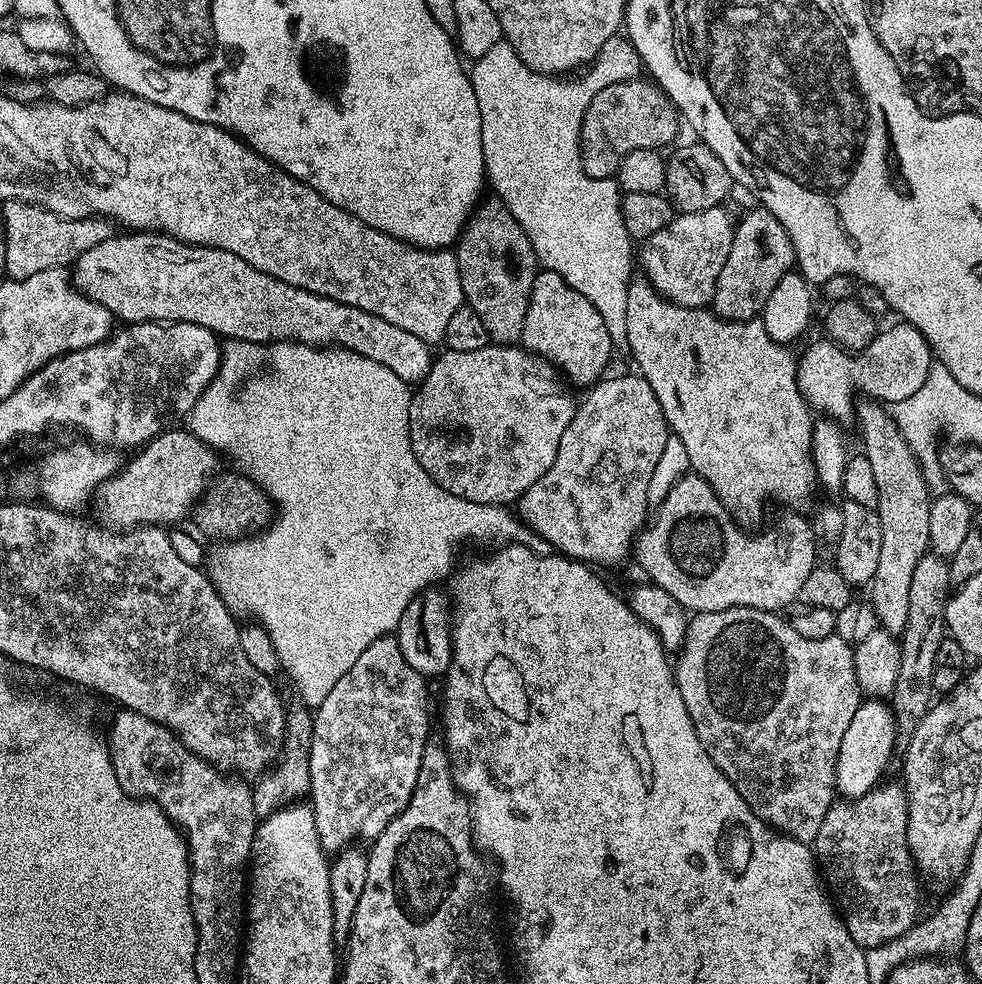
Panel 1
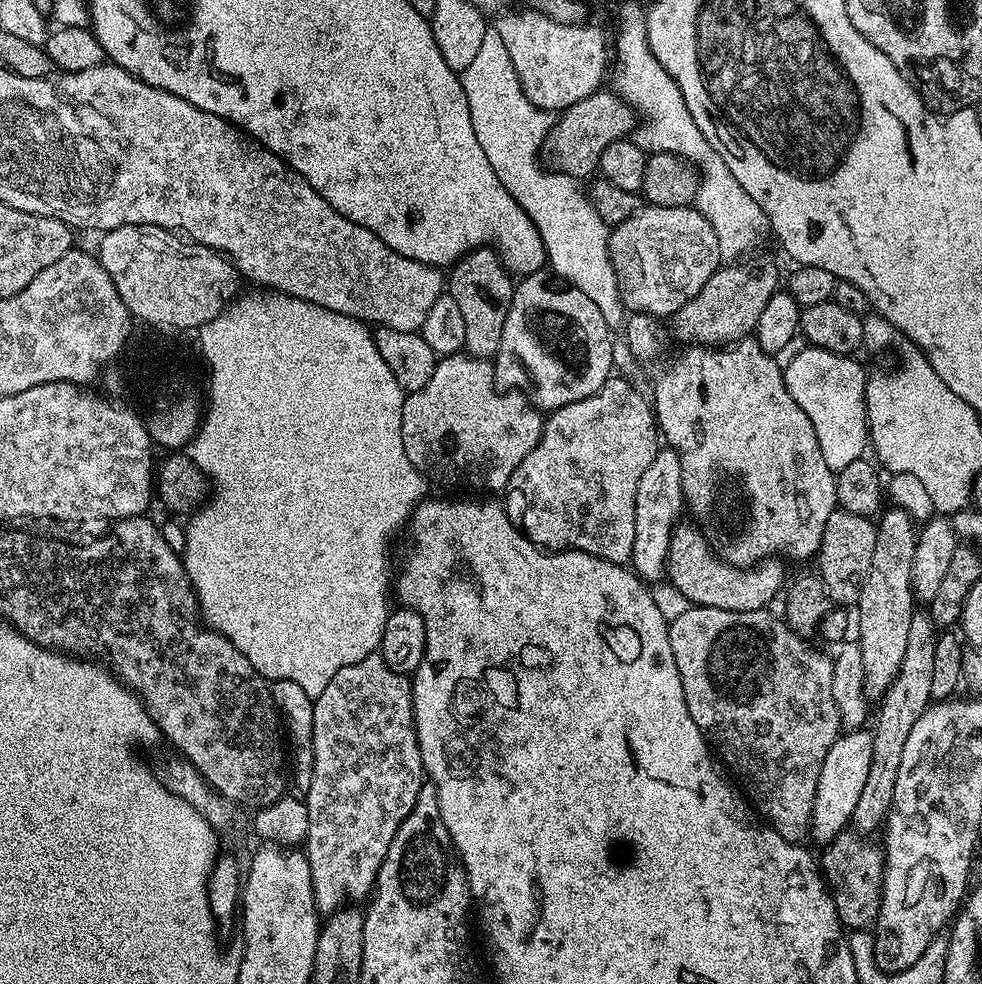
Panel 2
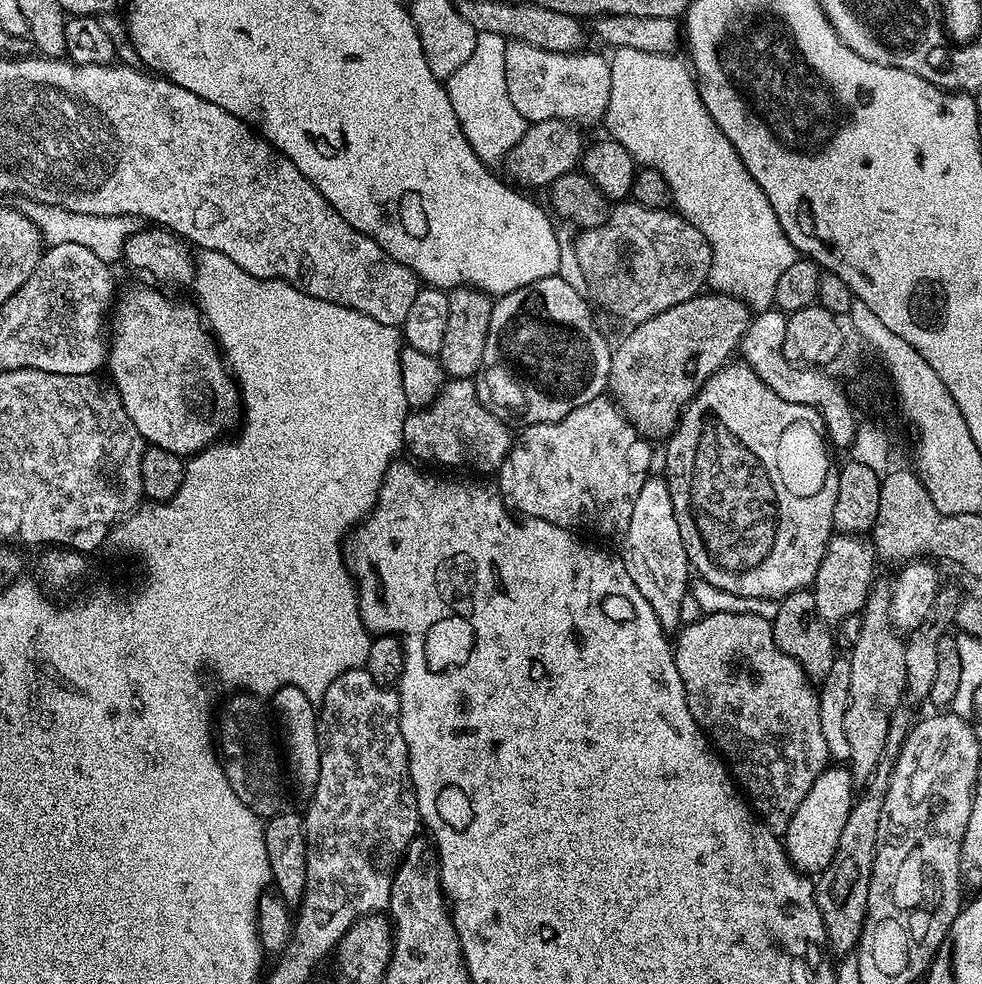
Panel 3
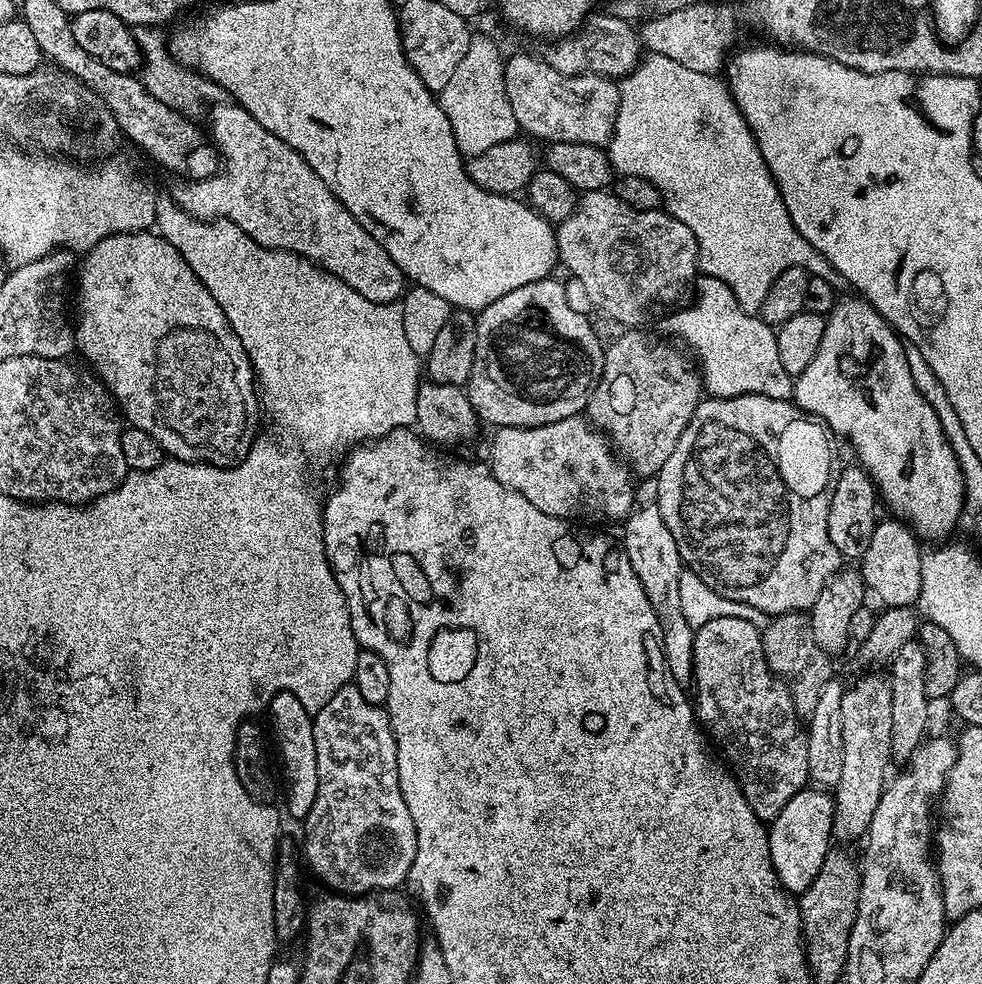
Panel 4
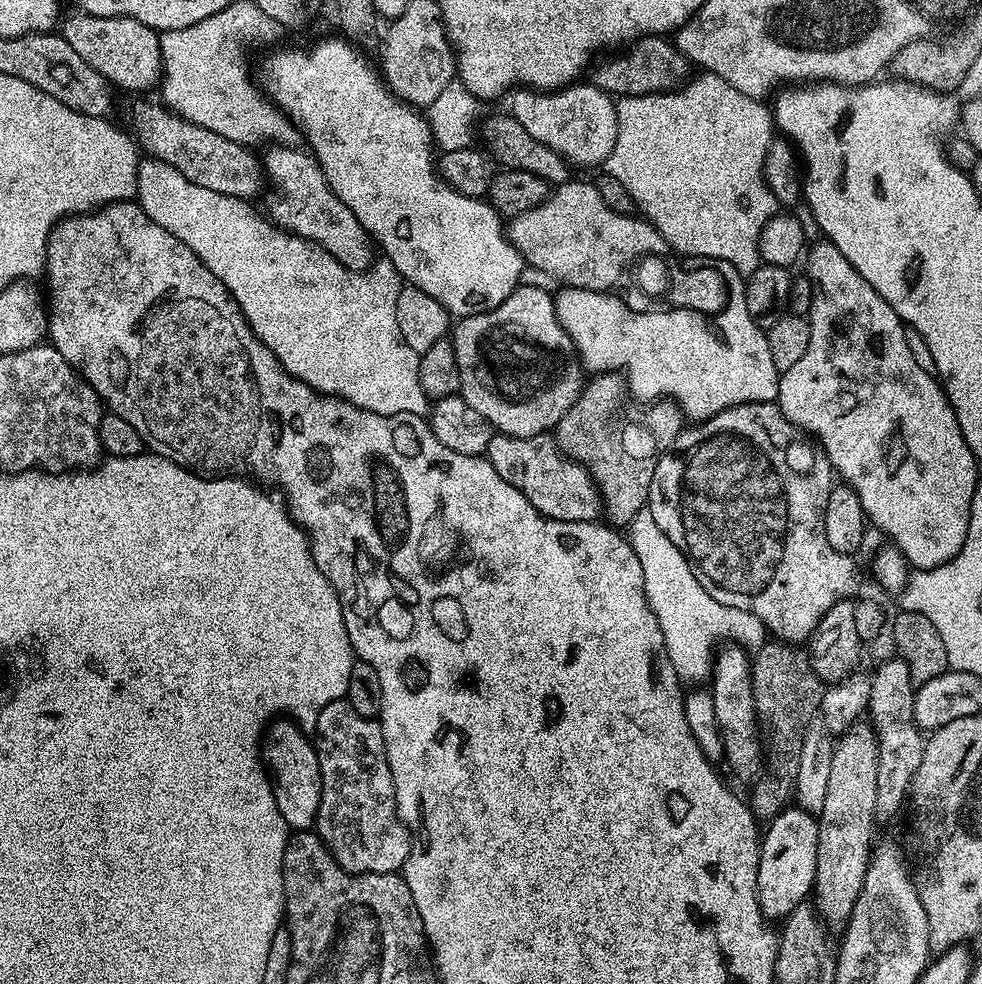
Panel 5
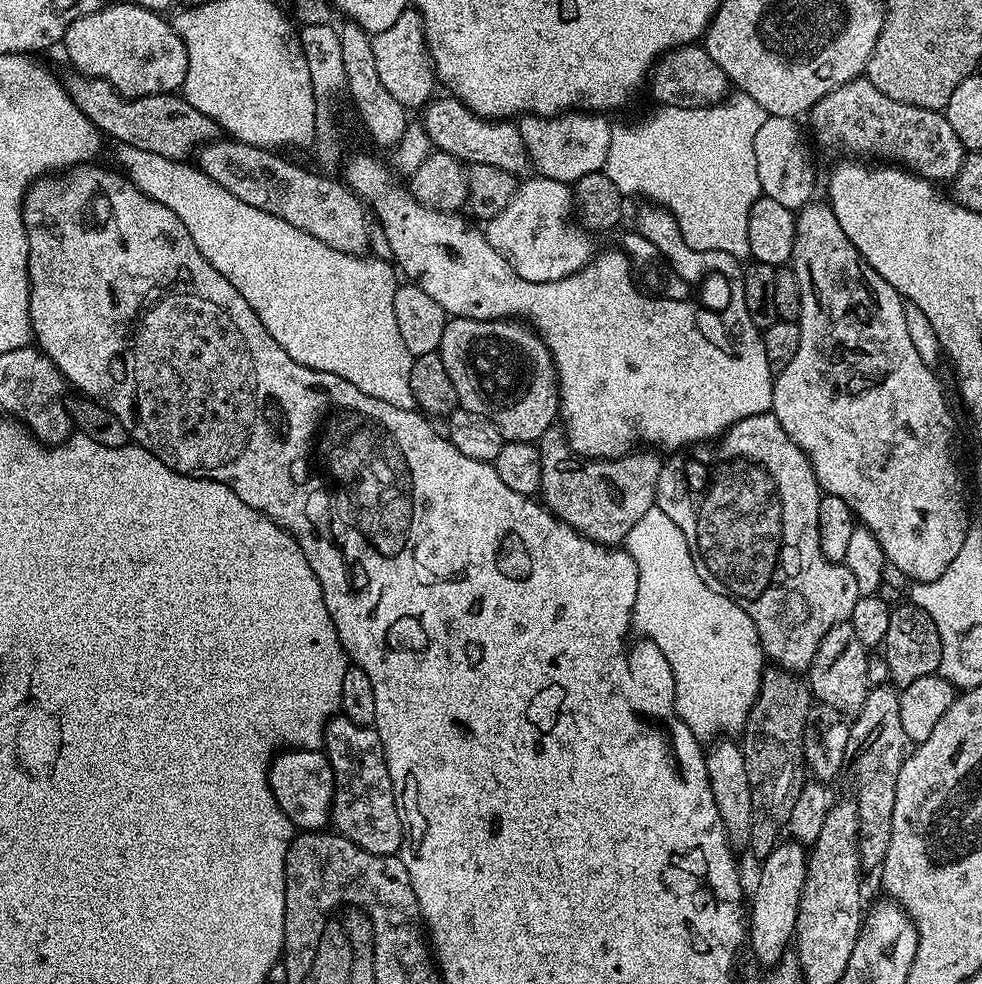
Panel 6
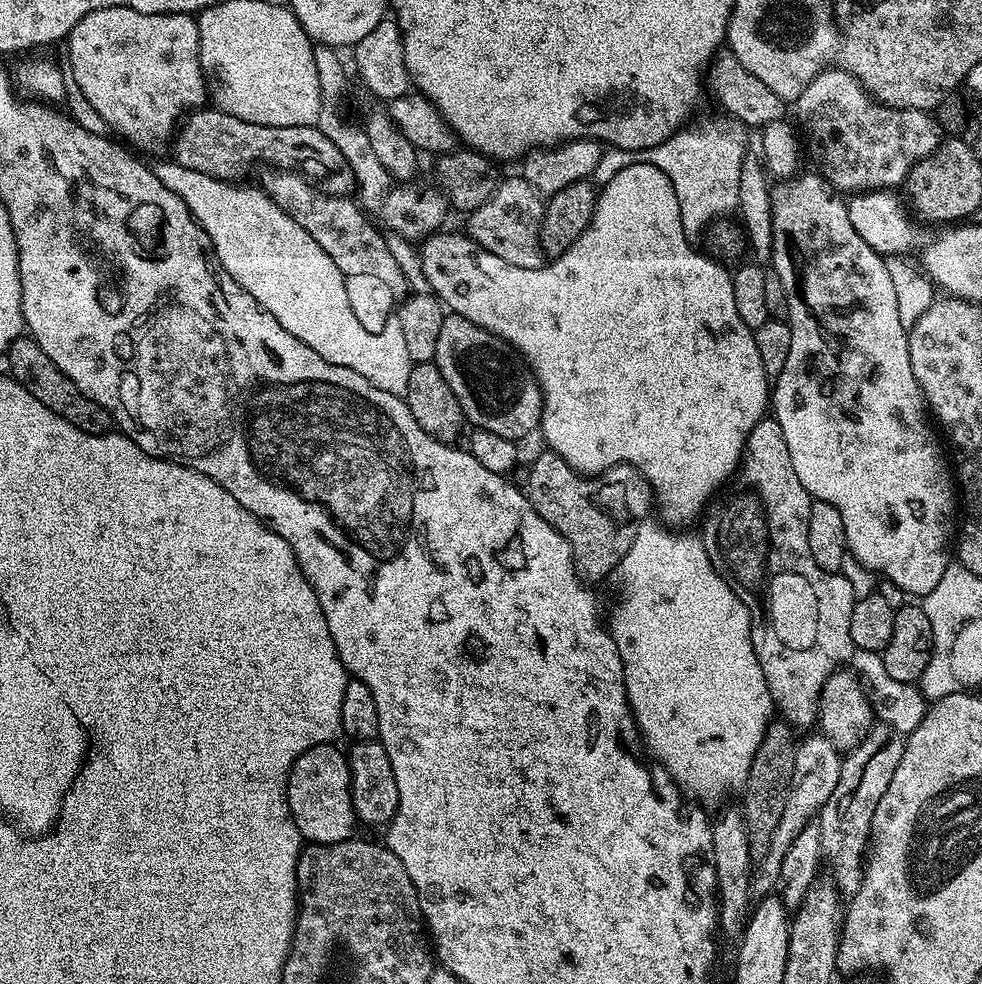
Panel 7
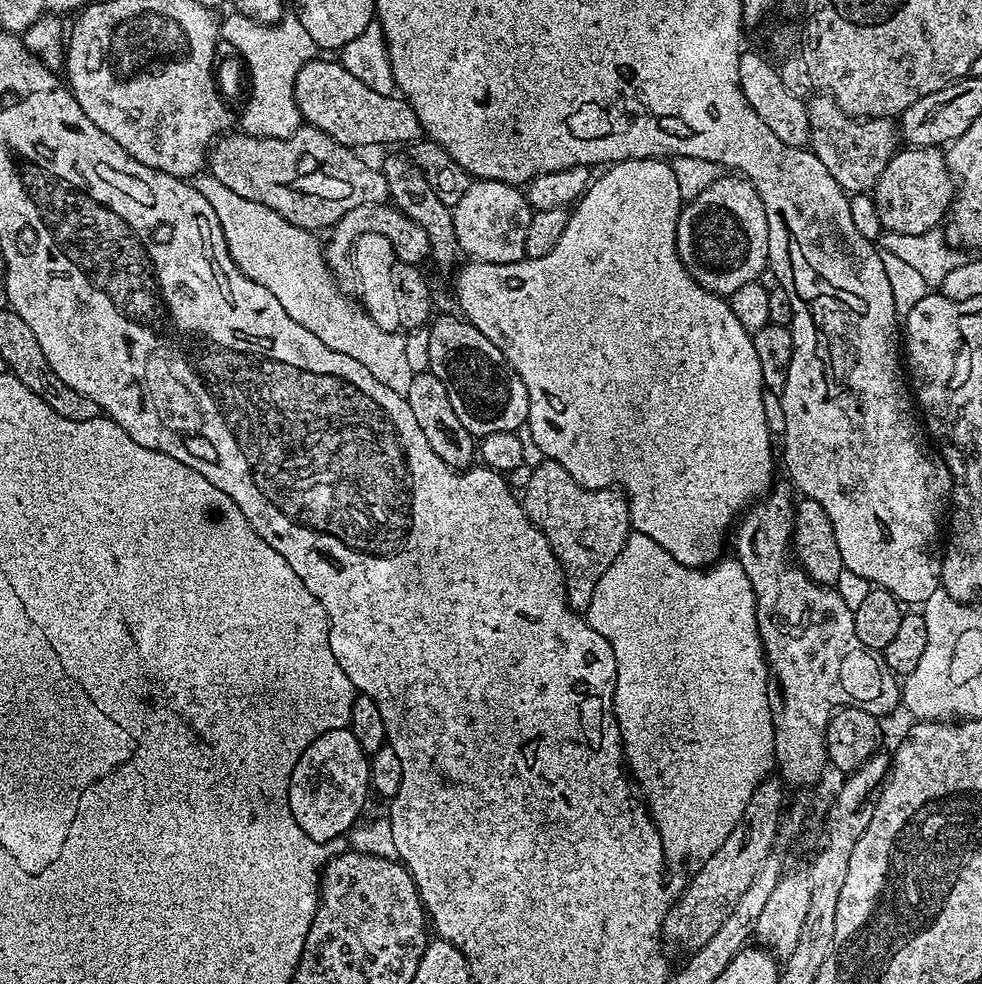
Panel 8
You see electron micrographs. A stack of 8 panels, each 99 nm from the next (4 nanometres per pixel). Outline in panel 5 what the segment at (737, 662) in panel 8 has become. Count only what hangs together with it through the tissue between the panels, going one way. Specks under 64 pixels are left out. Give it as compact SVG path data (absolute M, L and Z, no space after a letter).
M651 511L637 514L632 519L630 531L632 549L642 562L648 605L654 618L658 618L668 657L681 681L704 682L711 677L716 643L719 640L735 642L745 650L755 650L765 643L766 629L759 618L740 607L722 606L718 598L706 594L702 582L694 578L684 549L662 534L660 524L654 522Z

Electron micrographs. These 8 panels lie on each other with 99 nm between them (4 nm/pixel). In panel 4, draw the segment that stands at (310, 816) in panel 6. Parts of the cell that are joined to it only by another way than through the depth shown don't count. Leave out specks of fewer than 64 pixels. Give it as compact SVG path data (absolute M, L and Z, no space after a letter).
M280 692L269 702L266 716L272 719L276 748L284 763L284 780L288 783L288 812L296 822L303 821L310 814L310 806L314 806L314 798L318 794L318 758L314 754L313 713L308 712L294 694Z

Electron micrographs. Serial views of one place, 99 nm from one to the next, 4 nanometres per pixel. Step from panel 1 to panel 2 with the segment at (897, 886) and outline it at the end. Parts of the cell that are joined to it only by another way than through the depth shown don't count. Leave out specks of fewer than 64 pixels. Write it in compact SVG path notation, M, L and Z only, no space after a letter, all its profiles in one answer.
M855 830L839 832L833 840L828 841L823 849L824 857L818 860L819 867L826 877L826 883L830 889L830 895L841 925L848 930L864 930L875 925L876 915L880 913L880 891L884 885L884 851L878 843L871 844L871 839L862 838L861 833Z

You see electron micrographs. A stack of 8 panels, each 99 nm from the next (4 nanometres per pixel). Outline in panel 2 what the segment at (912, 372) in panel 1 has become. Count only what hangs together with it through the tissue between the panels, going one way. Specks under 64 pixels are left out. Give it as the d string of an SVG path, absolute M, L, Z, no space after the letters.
M811 346L793 358L789 364L783 365L786 390L804 413L812 420L816 437L821 442L836 440L836 448L825 446L822 459L830 470L839 473L850 466L850 462L861 459L864 451L869 451L868 411L864 405L864 386L866 375L864 368L852 356L839 356L830 350L822 350Z

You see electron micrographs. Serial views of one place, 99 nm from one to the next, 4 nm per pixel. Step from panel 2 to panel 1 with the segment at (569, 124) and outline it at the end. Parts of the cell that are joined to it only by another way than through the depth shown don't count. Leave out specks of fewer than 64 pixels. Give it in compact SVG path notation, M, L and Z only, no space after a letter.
M647 79L614 82L614 86L598 90L582 118L580 131L580 161L586 174L607 180L615 177L620 160L630 154L630 150L660 150L663 144L671 145L676 136L676 120L678 124L678 113L671 100Z

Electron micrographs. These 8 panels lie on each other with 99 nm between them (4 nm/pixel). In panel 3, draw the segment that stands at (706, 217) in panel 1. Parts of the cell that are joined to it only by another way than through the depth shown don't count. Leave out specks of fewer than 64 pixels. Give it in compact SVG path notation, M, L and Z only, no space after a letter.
M620 202L600 225L579 234L574 249L591 299L618 319L629 320L629 325L646 322L654 314L686 302L705 287L712 261L710 242L675 211Z

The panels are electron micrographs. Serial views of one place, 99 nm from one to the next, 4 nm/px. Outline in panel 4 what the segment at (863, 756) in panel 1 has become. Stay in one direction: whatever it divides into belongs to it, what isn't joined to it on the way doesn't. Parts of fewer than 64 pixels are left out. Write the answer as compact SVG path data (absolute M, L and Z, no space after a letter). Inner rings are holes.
M805 786L778 814L770 821L768 845L770 862L776 875L776 882L789 894L804 892L818 878L822 862L833 843L832 819L834 818L834 796L831 791L819 786ZM829 843L829 844L828 844Z

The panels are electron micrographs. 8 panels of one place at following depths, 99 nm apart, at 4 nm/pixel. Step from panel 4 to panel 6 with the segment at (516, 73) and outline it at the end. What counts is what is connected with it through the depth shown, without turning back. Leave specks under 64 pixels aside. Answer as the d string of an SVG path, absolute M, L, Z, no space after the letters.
M573 110L563 114L524 114L520 118L518 127L522 142L528 147L528 156L539 175L572 186L577 180L586 178L586 174L603 169L613 129L607 115Z

